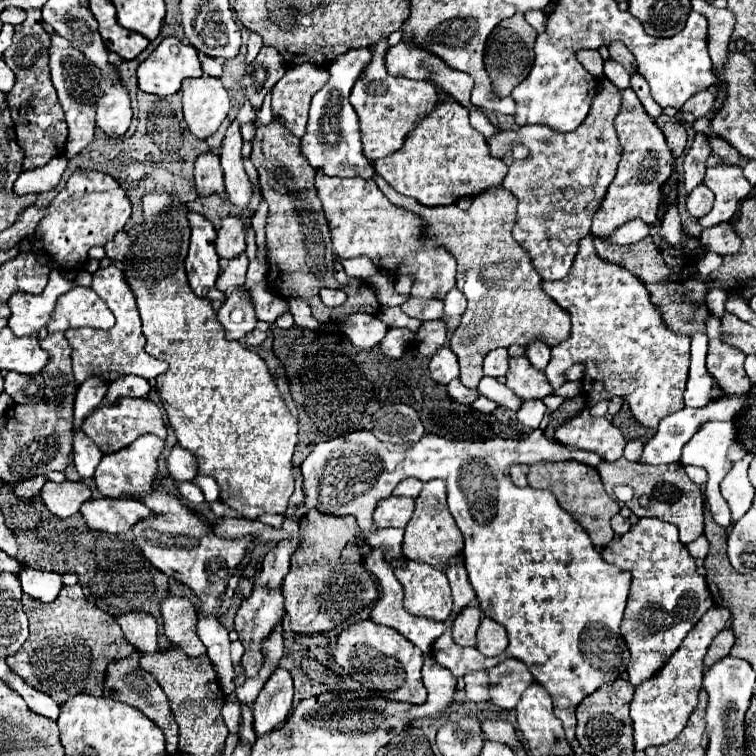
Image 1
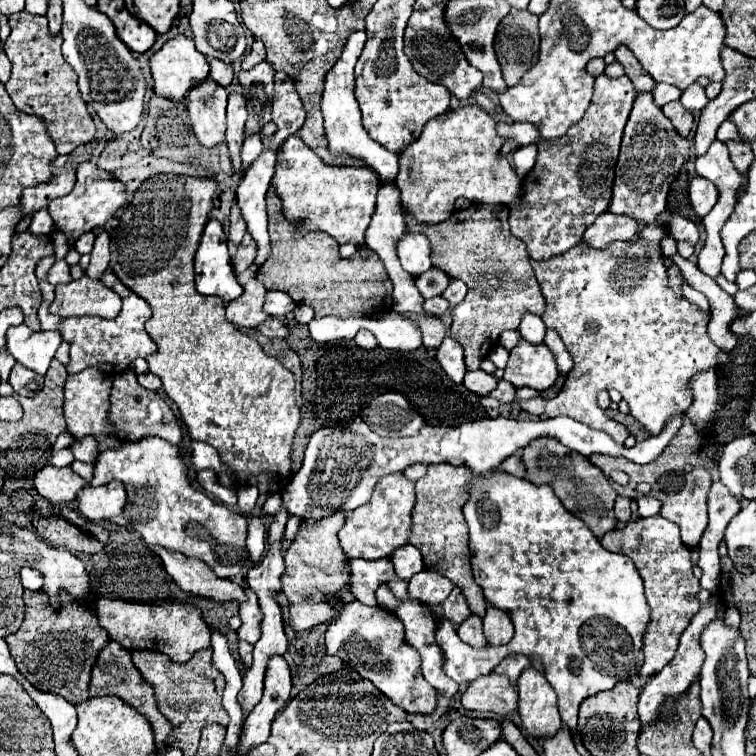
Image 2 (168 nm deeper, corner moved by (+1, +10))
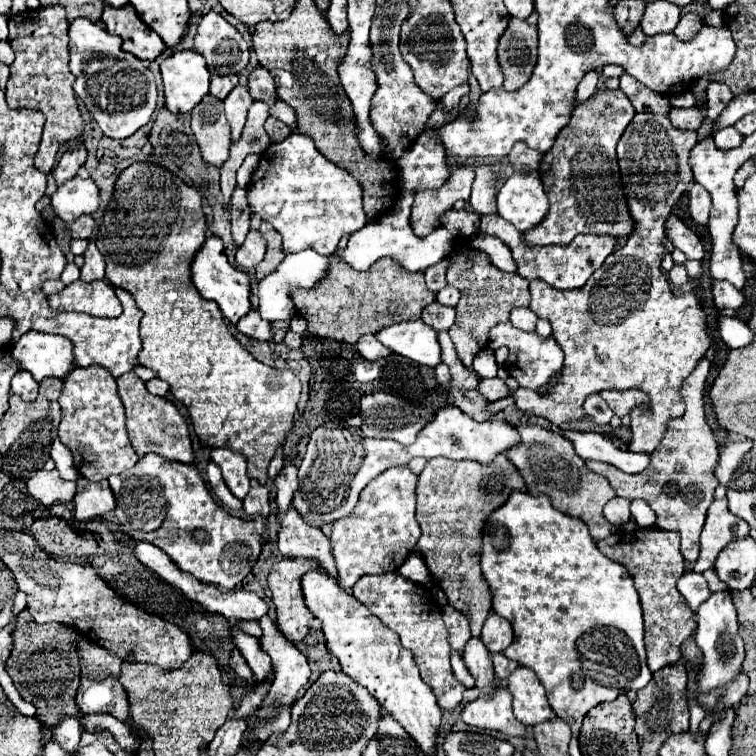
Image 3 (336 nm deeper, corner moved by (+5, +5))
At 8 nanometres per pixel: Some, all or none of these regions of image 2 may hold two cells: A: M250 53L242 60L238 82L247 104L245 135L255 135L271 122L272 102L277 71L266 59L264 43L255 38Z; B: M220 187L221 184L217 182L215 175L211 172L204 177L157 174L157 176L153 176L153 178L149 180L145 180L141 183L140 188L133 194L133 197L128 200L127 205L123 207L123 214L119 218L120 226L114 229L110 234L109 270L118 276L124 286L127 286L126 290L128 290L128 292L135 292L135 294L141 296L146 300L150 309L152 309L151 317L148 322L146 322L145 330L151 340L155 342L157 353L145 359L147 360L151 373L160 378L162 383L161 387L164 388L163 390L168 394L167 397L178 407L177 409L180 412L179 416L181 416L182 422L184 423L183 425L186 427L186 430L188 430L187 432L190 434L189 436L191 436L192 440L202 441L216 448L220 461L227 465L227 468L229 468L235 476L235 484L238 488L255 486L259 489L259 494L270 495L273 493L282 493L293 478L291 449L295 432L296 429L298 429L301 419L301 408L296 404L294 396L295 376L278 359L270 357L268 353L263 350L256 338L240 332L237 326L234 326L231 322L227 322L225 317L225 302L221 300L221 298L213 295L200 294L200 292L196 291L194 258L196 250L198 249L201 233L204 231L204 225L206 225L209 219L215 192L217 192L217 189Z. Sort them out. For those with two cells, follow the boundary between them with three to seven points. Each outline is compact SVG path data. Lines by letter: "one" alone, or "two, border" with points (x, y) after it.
A: two, border (265, 59), (260, 60), (250, 68), (241, 70)
B: one

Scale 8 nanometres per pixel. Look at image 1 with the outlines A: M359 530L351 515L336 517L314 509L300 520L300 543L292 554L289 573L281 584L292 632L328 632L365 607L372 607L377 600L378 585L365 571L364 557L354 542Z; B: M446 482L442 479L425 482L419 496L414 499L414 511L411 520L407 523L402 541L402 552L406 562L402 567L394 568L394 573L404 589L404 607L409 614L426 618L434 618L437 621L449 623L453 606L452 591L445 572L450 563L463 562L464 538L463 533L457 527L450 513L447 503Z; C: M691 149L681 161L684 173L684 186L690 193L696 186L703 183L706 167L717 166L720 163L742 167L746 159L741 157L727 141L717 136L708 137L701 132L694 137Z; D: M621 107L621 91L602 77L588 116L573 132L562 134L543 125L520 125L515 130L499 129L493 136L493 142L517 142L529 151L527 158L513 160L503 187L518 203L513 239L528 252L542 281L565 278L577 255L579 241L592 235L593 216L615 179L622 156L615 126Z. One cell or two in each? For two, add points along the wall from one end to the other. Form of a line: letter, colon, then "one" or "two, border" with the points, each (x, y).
A: one
B: two, border (406, 559), (415, 559), (428, 563), (444, 572)
C: two, border (709, 137), (710, 154), (705, 162), (707, 165)
D: one

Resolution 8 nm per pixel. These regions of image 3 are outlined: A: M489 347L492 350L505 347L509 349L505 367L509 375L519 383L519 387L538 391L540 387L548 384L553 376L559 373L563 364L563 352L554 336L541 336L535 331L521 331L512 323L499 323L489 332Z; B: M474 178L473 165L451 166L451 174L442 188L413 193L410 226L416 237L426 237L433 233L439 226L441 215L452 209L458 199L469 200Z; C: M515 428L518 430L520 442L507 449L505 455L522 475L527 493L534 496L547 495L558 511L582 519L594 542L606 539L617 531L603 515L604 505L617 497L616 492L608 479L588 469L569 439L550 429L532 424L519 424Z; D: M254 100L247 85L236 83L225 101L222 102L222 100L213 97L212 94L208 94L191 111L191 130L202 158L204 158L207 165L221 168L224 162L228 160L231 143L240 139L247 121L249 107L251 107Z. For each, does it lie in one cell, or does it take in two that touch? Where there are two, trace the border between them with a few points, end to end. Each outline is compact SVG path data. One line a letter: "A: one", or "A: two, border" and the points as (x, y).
A: one
B: one
C: one
D: two, border (223, 101), (224, 116), (230, 127), (230, 135), (233, 141)

